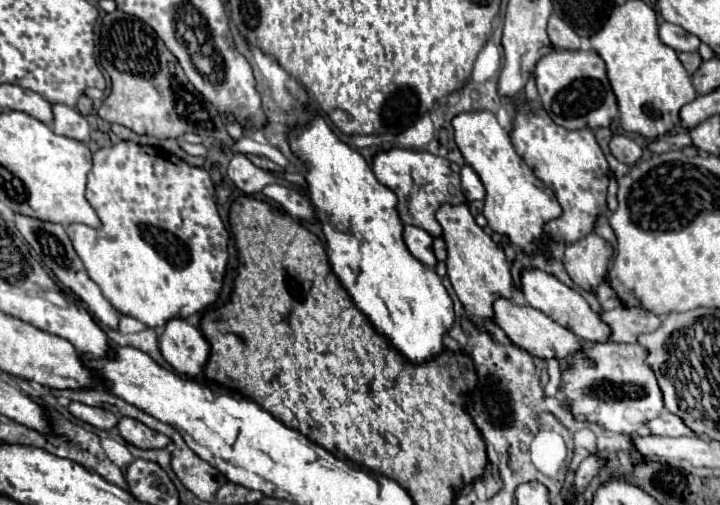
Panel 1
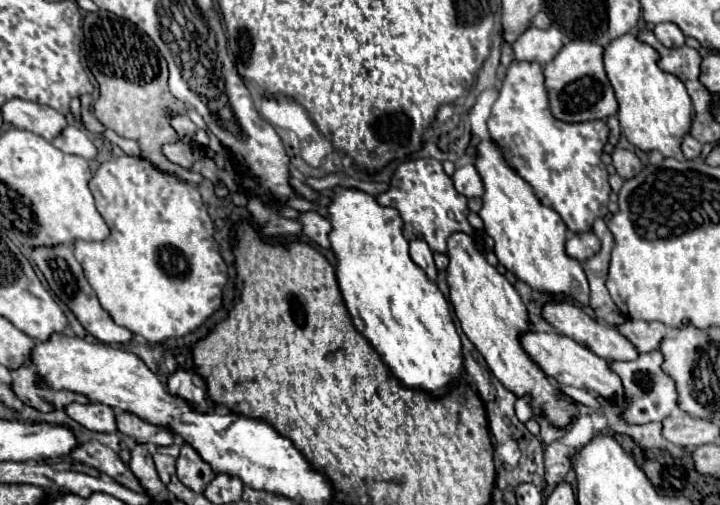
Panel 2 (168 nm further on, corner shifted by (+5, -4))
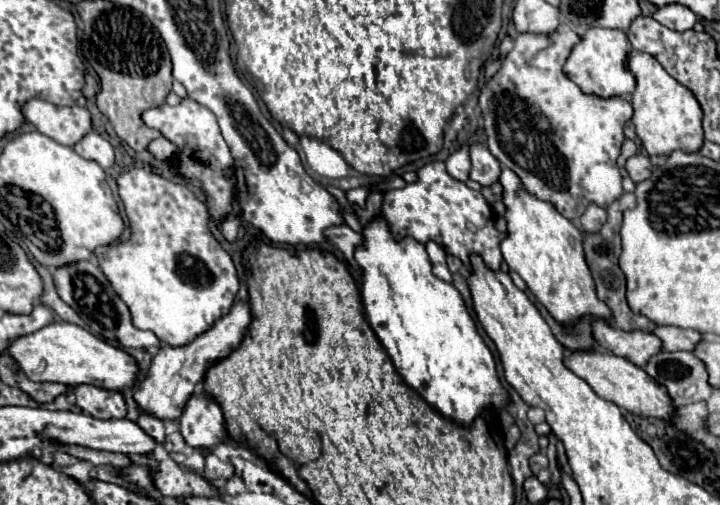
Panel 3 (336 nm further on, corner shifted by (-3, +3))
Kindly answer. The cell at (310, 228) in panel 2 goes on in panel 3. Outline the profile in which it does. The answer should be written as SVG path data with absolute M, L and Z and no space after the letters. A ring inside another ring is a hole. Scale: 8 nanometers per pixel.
M340 224L340 226L332 226L332 228L326 228L326 238L344 254L346 262L354 268L354 270L360 270L356 260L354 260L354 248L362 242L362 236L358 232L354 232L350 226L346 224Z

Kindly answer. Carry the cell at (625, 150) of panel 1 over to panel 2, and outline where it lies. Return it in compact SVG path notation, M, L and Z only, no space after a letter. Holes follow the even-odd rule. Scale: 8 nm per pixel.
M618 149L612 153L612 165L616 167L616 173L622 179L632 179L640 173L640 159L636 157L636 153L626 151L626 149Z

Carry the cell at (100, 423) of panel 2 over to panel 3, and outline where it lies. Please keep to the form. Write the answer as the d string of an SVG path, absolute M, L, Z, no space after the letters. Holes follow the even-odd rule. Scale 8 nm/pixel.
M82 384L76 388L76 404L86 414L100 420L126 418L126 402L120 392L110 392L90 384Z

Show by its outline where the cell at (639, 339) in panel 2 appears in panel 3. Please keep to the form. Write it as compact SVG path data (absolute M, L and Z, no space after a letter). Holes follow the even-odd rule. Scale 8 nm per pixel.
M654 324L652 332L662 340L662 350L666 352L674 352L674 350L692 352L696 342L700 340L700 334L696 330L686 330L686 328L676 328L676 326Z

